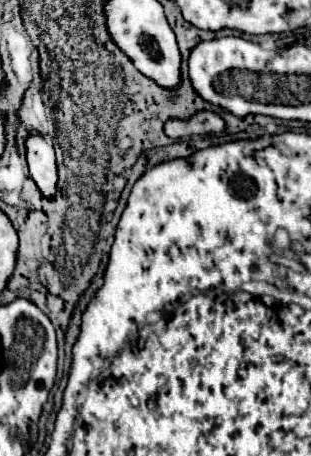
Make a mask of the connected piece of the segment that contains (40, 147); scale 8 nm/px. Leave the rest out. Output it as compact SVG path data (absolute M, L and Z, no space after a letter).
M30 133L26 137L26 163L30 177L36 181L44 197L52 197L56 193L58 171L54 145L40 133Z

